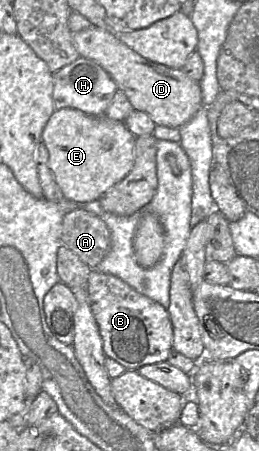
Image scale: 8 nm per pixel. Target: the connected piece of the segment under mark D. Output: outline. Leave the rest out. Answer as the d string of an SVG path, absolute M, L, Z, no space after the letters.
M92 25L87 29L72 33L72 40L79 55L102 67L114 80L118 90L127 96L134 110L146 113L156 125L179 128L203 106L199 82L188 77L182 69L170 68L147 60L110 32Z

